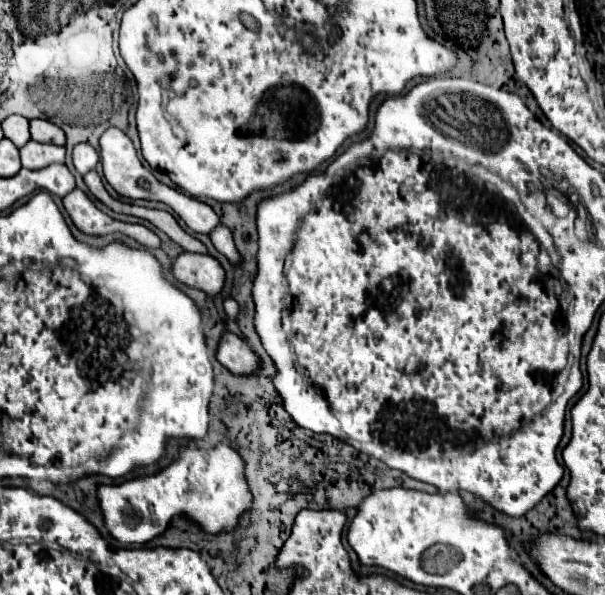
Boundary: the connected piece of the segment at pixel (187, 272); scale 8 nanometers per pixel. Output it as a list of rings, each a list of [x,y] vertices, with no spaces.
[[[182,253],[174,261],[174,277],[194,289],[208,295],[218,295],[224,289],[226,273],[218,259],[198,253]]]

